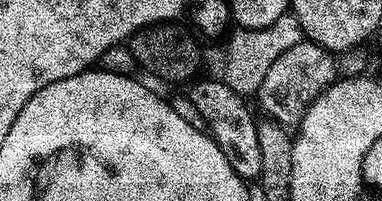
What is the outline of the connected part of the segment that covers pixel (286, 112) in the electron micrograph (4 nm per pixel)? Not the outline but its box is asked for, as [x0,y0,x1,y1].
[258,38,338,126]

